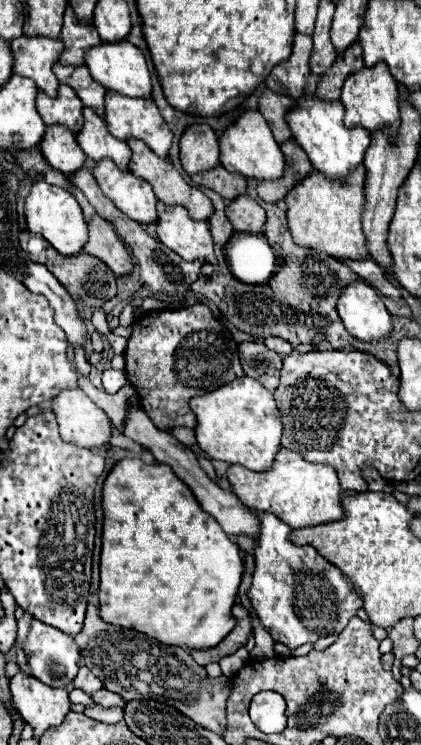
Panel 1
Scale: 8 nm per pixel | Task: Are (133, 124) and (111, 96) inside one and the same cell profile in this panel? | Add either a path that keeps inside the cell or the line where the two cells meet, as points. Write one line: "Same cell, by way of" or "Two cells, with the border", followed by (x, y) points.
Same cell, by way of (134, 111)

